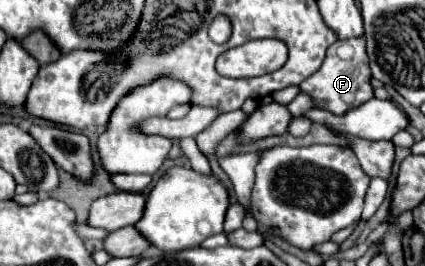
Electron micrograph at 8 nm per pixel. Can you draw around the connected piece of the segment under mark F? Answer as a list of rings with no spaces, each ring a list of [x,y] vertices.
[[[353,37],[353,39],[335,41],[327,49],[327,57],[319,67],[319,71],[315,71],[299,87],[301,91],[309,93],[319,103],[321,109],[331,109],[333,113],[345,113],[347,109],[353,109],[355,105],[361,105],[363,101],[369,101],[373,97],[373,87],[369,79],[371,79],[371,69],[365,53],[365,37]]]

